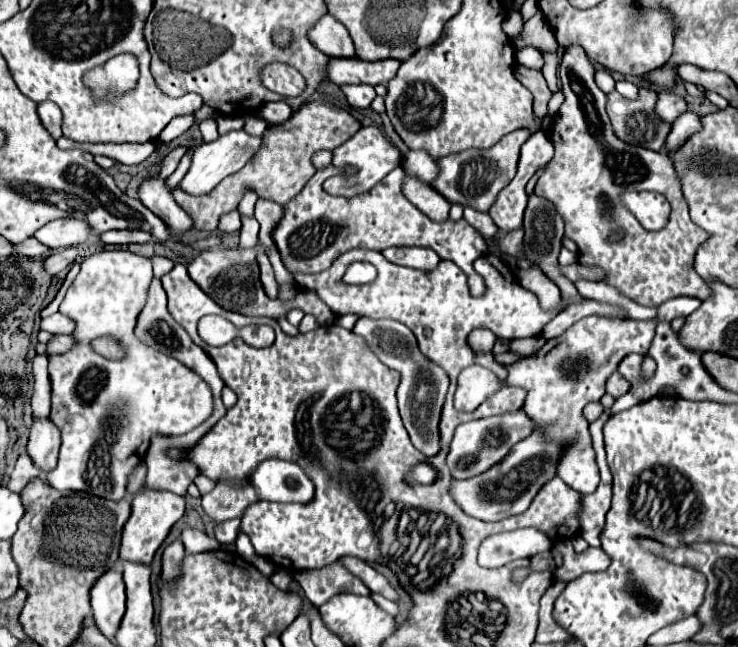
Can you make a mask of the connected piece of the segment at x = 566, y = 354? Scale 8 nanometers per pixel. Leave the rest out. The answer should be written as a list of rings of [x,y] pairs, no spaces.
[[[679,296],[667,300],[658,307],[657,320],[637,321],[637,320],[621,320],[621,318],[607,318],[607,316],[587,316],[583,320],[579,320],[575,326],[571,326],[559,340],[549,340],[539,352],[507,366],[509,376],[507,382],[511,386],[521,386],[527,390],[527,400],[523,404],[527,416],[531,416],[535,420],[535,426],[547,426],[549,428],[549,436],[553,440],[571,440],[571,446],[565,450],[559,468],[557,468],[557,476],[569,484],[569,488],[579,490],[579,494],[593,494],[597,490],[599,484],[599,470],[595,464],[595,452],[591,448],[591,436],[589,436],[589,422],[583,418],[583,408],[589,402],[601,400],[601,396],[605,394],[605,380],[611,376],[611,372],[615,372],[617,364],[631,352],[637,354],[647,354],[651,348],[651,342],[655,338],[656,325],[659,320],[670,321],[678,317],[687,317],[697,308],[701,306],[699,298],[691,298],[691,296]]]

